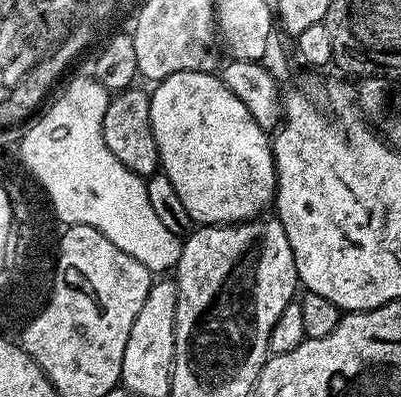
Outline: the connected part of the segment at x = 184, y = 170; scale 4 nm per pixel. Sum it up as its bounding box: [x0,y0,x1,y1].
[150,72,278,226]

